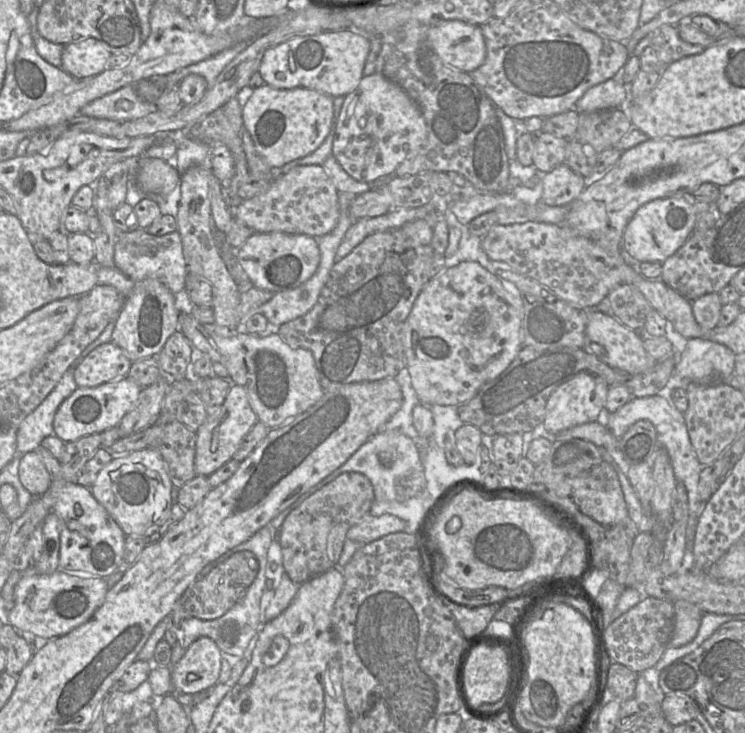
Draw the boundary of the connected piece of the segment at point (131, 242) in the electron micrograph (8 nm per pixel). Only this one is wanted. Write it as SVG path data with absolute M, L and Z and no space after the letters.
M141 228L131 232L117 232L114 262L115 267L134 282L151 278L159 280L173 294L185 291L188 269L183 256L181 236L177 231L163 236L151 235Z

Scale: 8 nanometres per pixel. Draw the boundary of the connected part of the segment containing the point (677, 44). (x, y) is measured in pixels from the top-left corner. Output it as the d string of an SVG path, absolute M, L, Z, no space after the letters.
M663 25L652 32L651 45L659 60L668 65L683 57L701 54L705 48L683 40L677 25Z

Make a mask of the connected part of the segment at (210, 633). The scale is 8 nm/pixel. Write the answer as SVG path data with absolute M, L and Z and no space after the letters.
M266 565L265 569L257 574L240 600L221 617L213 620L202 620L194 617L183 620L181 623L182 643L180 645L187 649L196 639L205 636L211 638L222 652L242 657L252 638L258 636L262 626L260 601L265 591L271 590L273 586L273 581L266 577L267 567Z

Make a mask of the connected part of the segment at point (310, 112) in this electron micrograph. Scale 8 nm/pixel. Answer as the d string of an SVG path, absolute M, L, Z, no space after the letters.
M268 84L254 88L252 95L243 106L244 128L249 132L257 152L271 167L281 167L293 160L314 152L328 136L334 116L333 97L313 89L297 87L277 89Z

